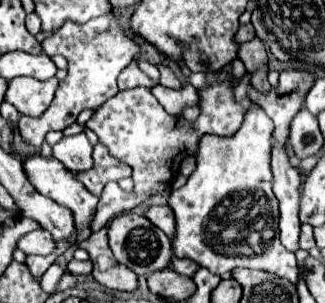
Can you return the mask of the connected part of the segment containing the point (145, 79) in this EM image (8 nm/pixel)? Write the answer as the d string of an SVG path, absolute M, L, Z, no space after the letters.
M131 62L121 74L119 74L119 88L121 90L129 90L129 88L137 88L137 86L145 86L145 88L153 88L155 84L151 82L151 78L147 74L143 74L135 62Z

